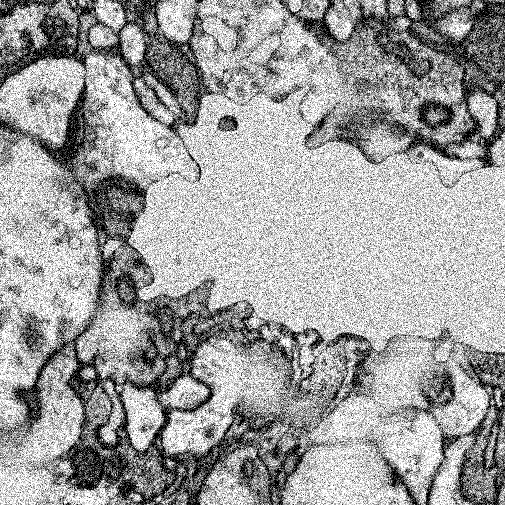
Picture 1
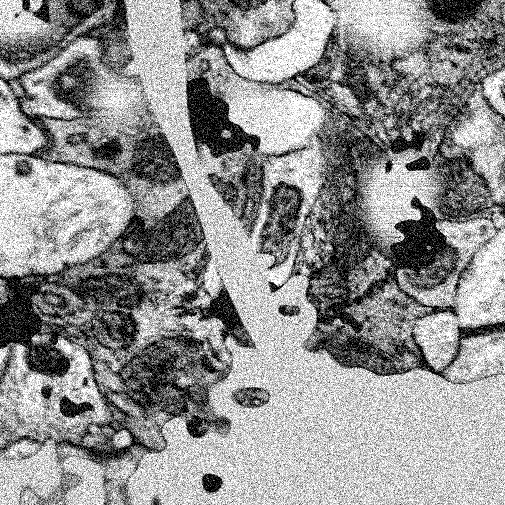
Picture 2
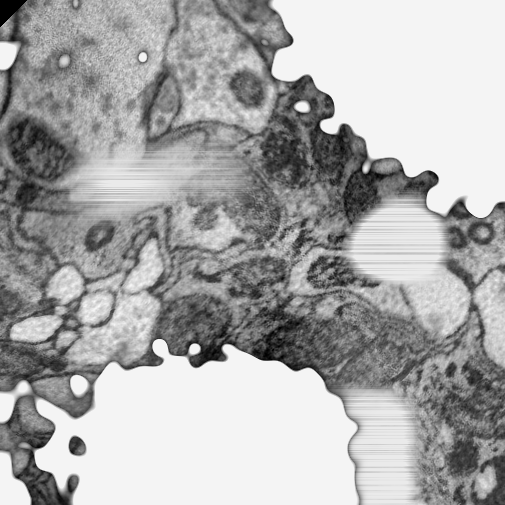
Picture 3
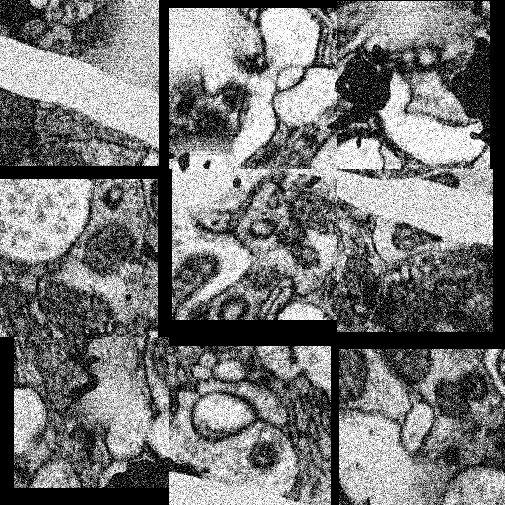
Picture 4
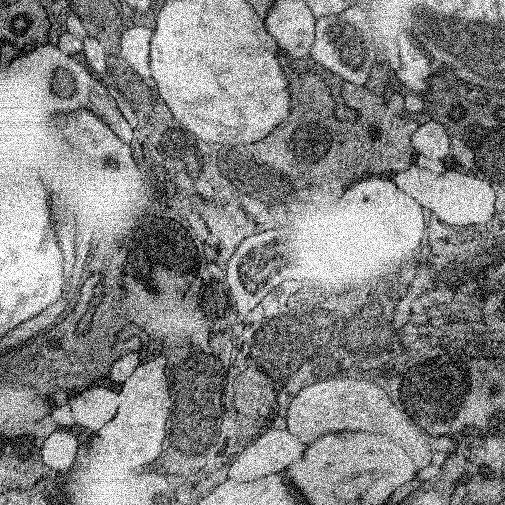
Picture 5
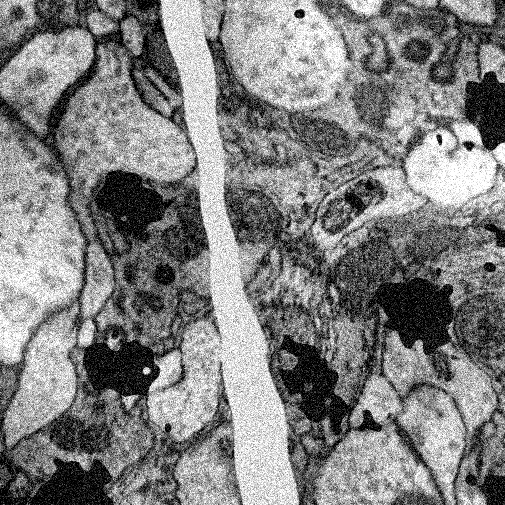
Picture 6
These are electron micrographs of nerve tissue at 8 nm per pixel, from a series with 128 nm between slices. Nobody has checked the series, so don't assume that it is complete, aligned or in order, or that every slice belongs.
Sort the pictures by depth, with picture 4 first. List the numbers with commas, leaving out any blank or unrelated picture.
4, 2, 3, 5, 6, 1

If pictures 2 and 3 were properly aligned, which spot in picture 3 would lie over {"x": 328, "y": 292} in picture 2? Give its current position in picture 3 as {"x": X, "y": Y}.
{"x": 275, "y": 320}

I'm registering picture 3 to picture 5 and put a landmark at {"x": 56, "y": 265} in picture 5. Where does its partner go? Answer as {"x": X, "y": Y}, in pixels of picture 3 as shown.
{"x": 139, "y": 138}

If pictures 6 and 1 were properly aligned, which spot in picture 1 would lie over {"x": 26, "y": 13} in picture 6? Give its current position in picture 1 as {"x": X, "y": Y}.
{"x": 23, "y": 30}

